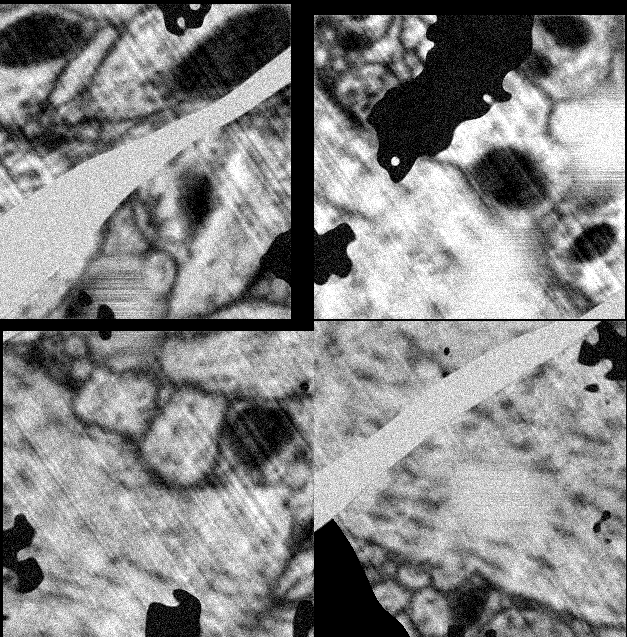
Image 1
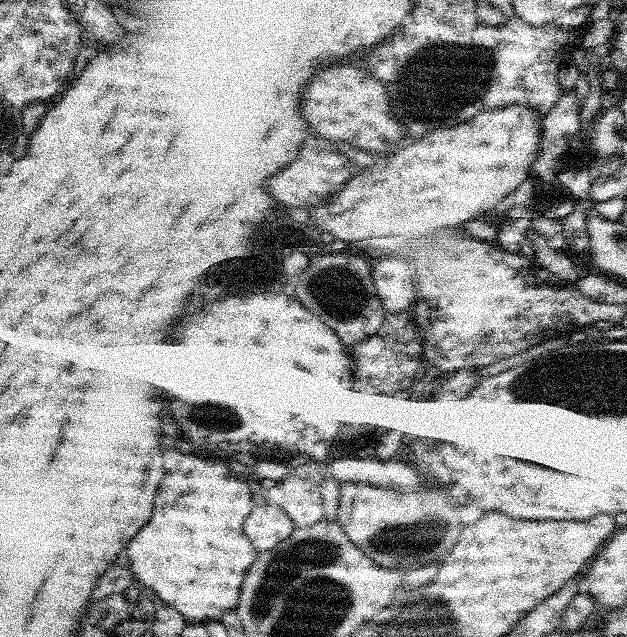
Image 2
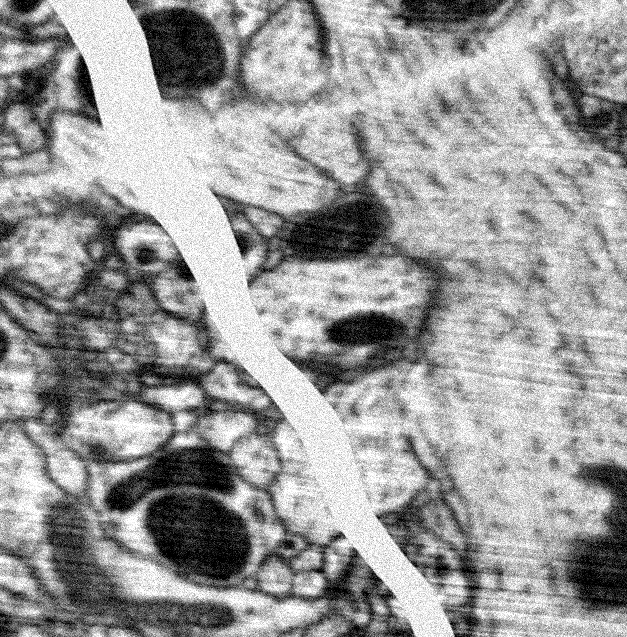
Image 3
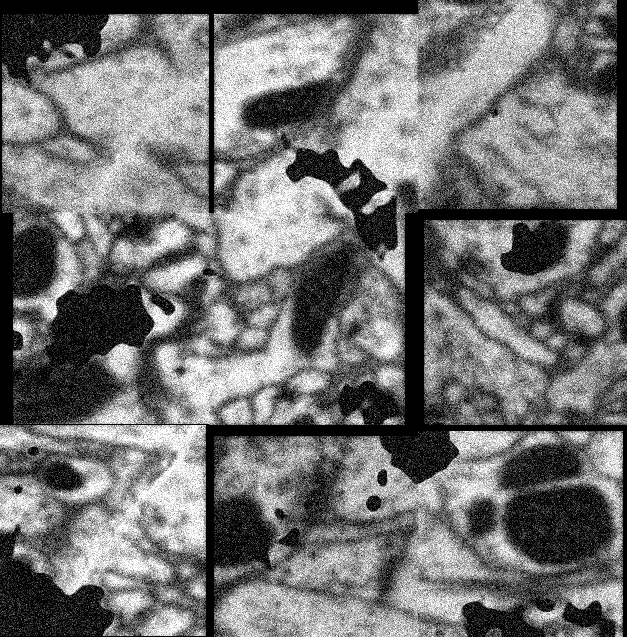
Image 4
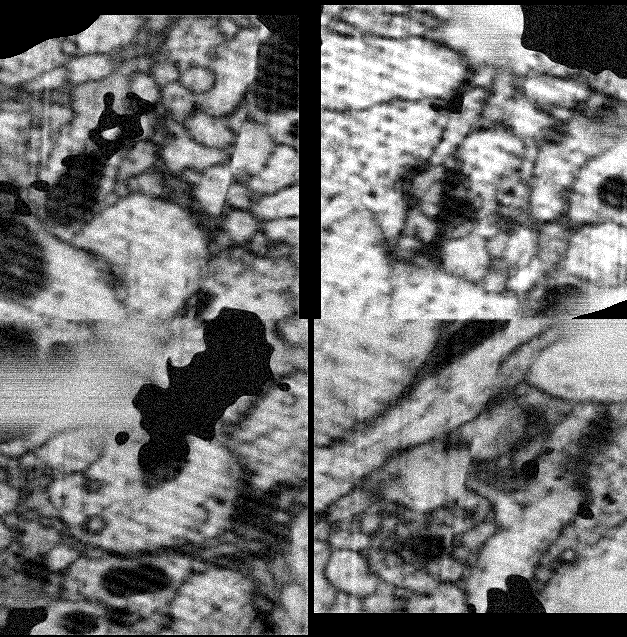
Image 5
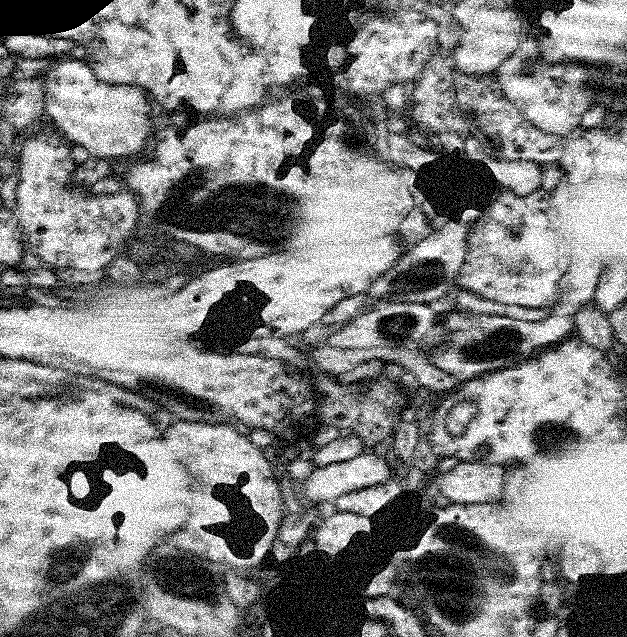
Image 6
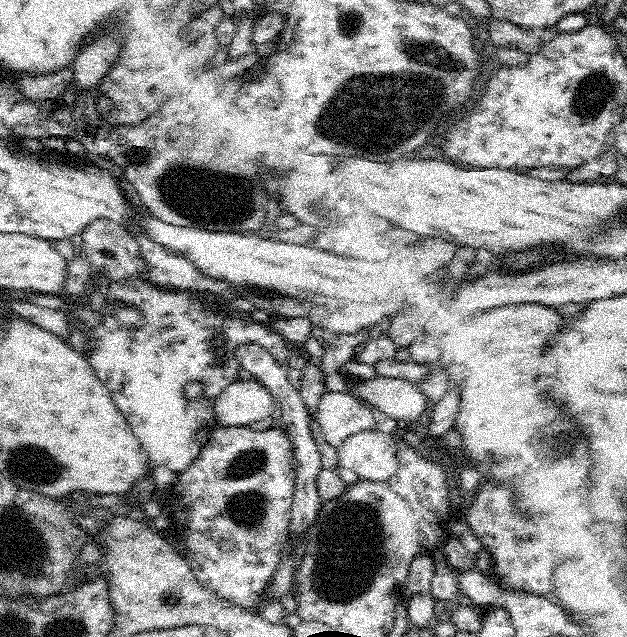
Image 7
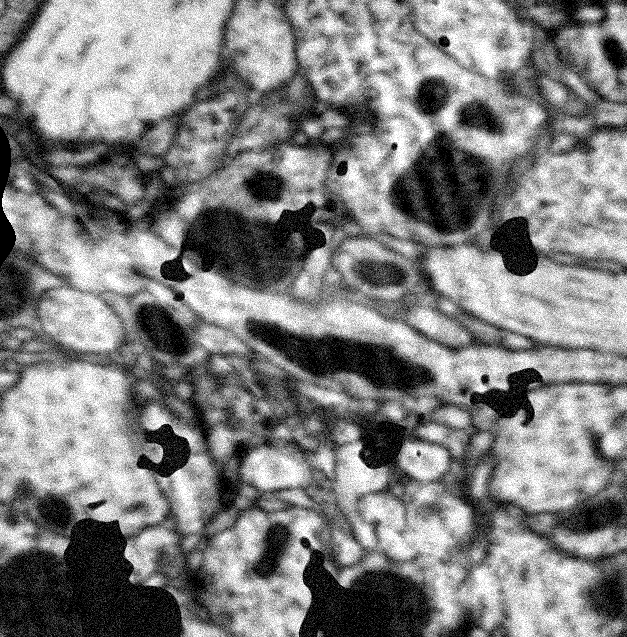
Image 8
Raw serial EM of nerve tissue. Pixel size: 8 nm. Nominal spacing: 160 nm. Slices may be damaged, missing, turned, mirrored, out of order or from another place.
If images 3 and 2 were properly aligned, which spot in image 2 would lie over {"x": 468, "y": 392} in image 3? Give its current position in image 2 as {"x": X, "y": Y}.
{"x": 85, "y": 452}

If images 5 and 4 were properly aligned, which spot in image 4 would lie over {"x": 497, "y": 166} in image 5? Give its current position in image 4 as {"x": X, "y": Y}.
{"x": 239, "y": 514}

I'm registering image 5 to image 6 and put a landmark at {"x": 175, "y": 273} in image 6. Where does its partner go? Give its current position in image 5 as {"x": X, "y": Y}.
{"x": 511, "y": 425}

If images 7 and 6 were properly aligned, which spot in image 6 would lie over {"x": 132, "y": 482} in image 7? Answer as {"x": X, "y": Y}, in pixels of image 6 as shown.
{"x": 584, "y": 552}

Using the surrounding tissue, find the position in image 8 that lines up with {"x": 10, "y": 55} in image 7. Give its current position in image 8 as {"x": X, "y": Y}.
{"x": 84, "y": 96}

